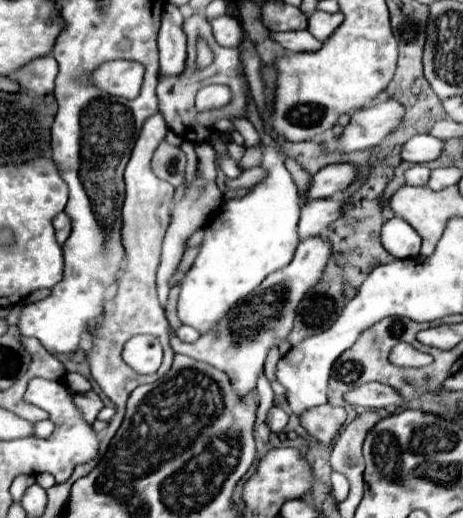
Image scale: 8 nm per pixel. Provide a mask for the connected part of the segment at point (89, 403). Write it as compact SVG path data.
M88 390L88 392L84 393L76 393L74 402L78 404L78 408L82 408L82 416L86 416L86 418L90 420L90 424L96 420L98 412L104 408L102 398L100 398L94 390Z

